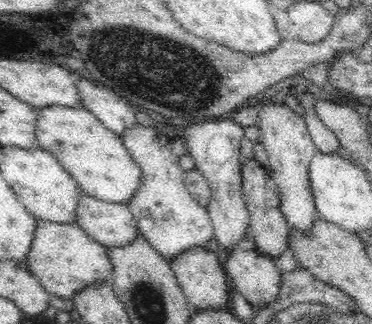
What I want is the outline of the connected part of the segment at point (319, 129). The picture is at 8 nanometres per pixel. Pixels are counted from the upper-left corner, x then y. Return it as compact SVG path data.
M310 95L301 96L302 106L305 109L305 124L307 131L317 148L318 153L334 154L341 148L340 141L334 132L326 127L318 117L316 117L314 110L314 103L316 102Z

